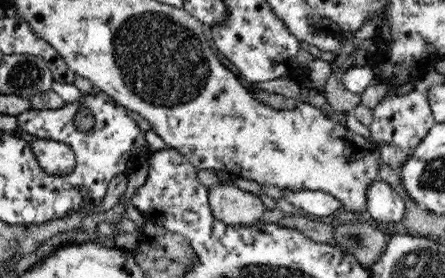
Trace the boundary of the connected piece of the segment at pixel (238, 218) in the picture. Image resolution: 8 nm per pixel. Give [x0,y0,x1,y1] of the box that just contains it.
[208,181,267,226]

